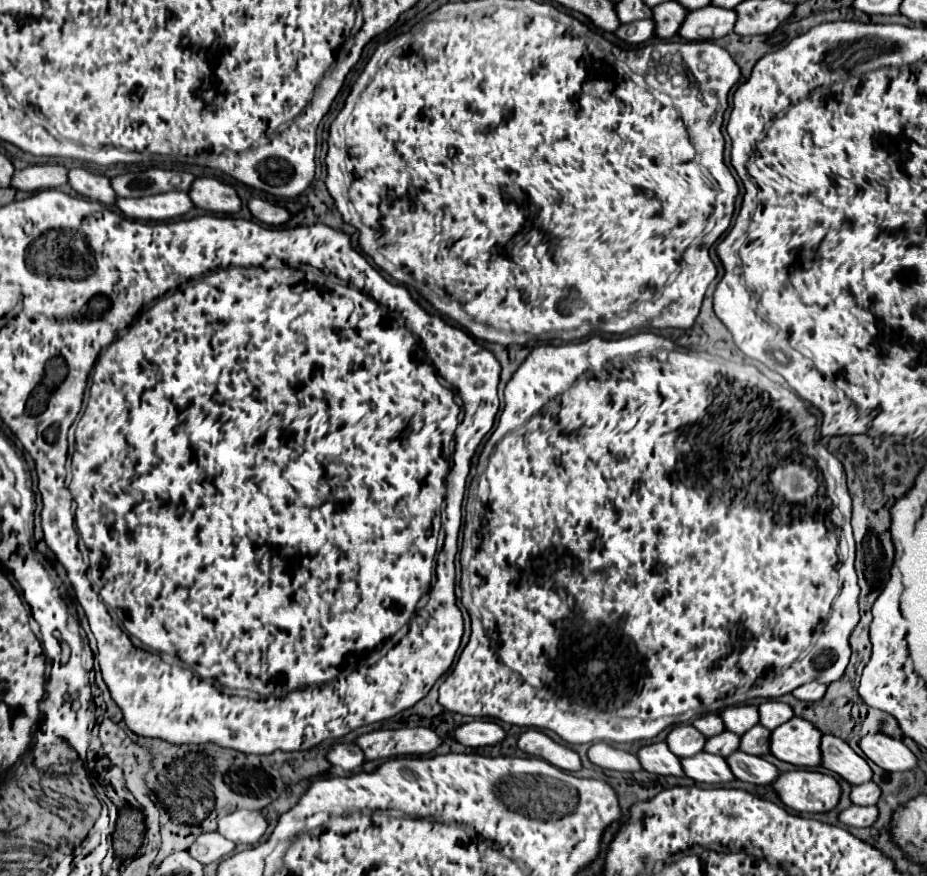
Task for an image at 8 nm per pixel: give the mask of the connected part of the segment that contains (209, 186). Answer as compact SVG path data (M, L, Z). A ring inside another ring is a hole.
M196 178L196 186L192 186L190 194L192 202L208 212L238 214L242 208L242 200L236 190L216 178Z

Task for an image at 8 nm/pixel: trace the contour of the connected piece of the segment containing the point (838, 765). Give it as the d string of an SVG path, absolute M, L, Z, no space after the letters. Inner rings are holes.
M826 734L824 742L820 744L820 750L824 754L822 766L828 768L830 772L836 772L838 776L848 780L850 784L864 784L864 782L872 780L874 772L868 766L866 758L856 754L848 746L846 740L832 736L832 734Z

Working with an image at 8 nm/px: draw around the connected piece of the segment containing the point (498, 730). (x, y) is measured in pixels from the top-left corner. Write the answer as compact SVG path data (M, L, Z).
M474 720L470 724L464 724L454 730L454 738L470 748L482 748L482 746L494 746L506 740L506 730L494 722L482 722Z

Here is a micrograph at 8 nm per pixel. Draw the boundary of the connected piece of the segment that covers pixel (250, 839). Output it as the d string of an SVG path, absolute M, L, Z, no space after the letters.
M236 810L218 820L218 832L236 844L256 844L268 828L260 810Z

